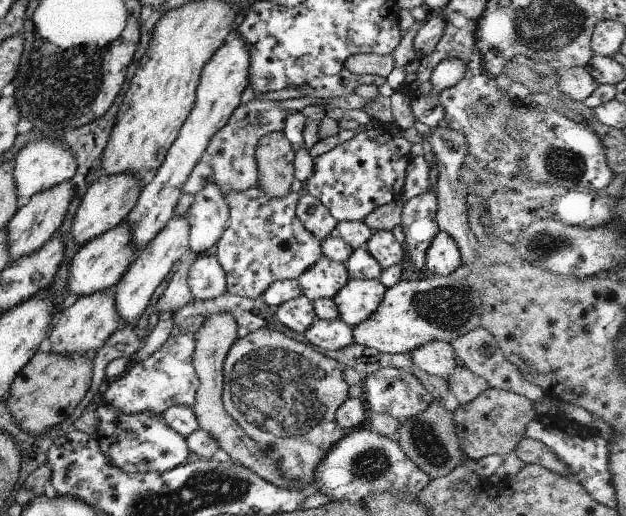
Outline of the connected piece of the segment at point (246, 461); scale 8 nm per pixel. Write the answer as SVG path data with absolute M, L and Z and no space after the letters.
M222 312L222 314L212 314L208 316L202 323L200 328L194 332L194 354L192 354L192 366L195 370L196 376L199 380L198 386L195 392L195 401L191 406L194 416L196 416L196 422L200 429L204 430L206 434L209 434L210 438L218 444L220 450L224 450L228 456L230 456L233 462L242 464L244 468L252 470L254 474L260 476L265 481L281 489L291 489L298 493L304 493L301 487L294 487L293 481L284 478L278 470L278 464L274 462L274 458L270 456L264 456L256 442L251 438L248 438L244 434L244 430L236 424L236 421L224 410L222 404L221 390L223 386L223 360L230 348L230 345L237 339L236 334L236 322L232 318L232 314L228 312Z

